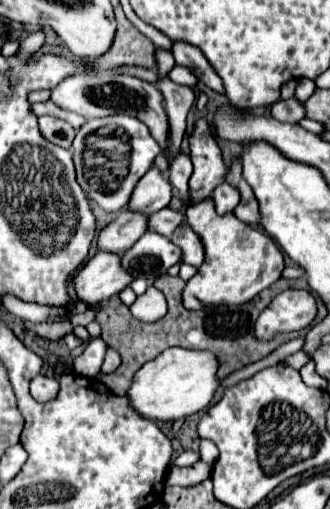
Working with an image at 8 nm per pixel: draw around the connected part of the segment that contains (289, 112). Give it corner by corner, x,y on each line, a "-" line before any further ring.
295,98
277,100
271,106
271,116
281,122
299,122
301,118
305,118
305,110
303,110
303,104

